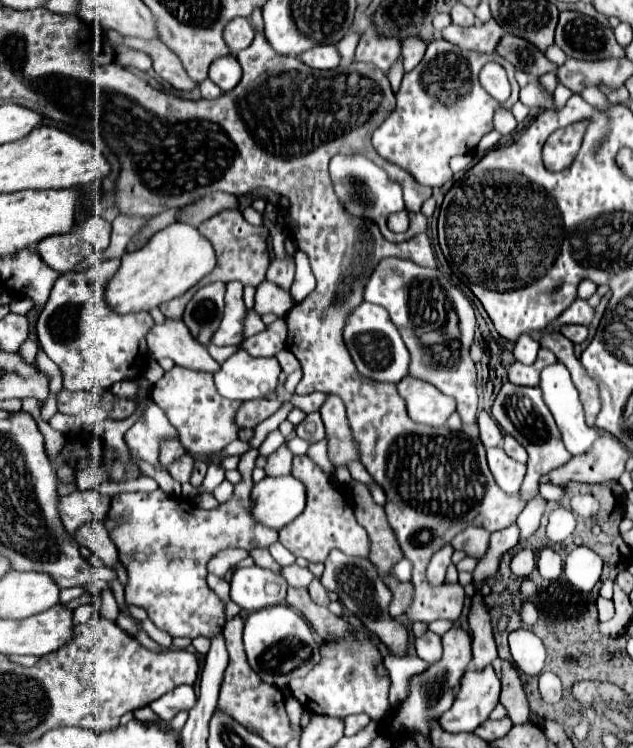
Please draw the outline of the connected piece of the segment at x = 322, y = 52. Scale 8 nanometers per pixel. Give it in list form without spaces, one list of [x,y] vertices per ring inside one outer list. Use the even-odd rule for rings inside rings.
[[[317,45],[301,55],[301,61],[313,69],[335,69],[341,63],[341,55],[335,45]]]

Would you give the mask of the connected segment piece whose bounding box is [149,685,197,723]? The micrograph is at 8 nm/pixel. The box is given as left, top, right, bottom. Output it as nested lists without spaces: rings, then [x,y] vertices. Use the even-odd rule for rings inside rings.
[[[181,685],[181,687],[175,687],[173,691],[165,693],[161,699],[153,701],[149,707],[163,719],[163,721],[171,721],[179,711],[189,711],[195,703],[195,693],[193,693],[193,687],[191,685]]]

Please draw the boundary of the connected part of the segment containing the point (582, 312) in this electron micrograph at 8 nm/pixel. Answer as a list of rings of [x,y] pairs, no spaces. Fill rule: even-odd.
[[[577,299],[557,321],[559,323],[579,323],[579,325],[591,325],[593,321],[593,315],[595,315],[595,309],[587,303],[587,301],[581,301]]]

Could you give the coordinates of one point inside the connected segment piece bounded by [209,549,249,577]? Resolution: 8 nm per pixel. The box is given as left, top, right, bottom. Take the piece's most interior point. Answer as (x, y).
(225, 560)

